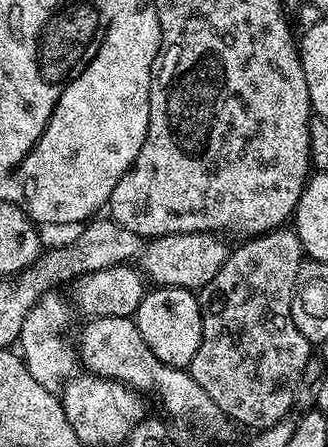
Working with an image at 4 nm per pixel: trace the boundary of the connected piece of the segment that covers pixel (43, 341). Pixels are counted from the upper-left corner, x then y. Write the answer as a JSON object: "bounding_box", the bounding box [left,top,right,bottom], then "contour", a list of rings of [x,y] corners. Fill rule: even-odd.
{"bounding_box":[18,292,78,392],"contour":[[[57,292],[43,294],[30,308],[26,320],[22,324],[22,332],[18,339],[18,350],[25,364],[30,368],[30,376],[42,384],[42,388],[56,392],[59,391],[70,379],[78,374],[78,350],[64,333],[72,322],[73,307]],[[77,366],[77,370],[76,370]]]}

